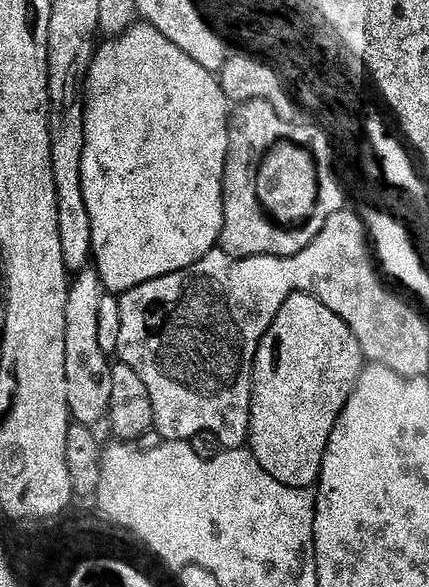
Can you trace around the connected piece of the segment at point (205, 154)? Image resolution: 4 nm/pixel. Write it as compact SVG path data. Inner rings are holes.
M136 22L120 36L105 39L97 47L92 65L88 67L88 78L84 82L82 93L84 109L84 145L82 146L82 198L86 198L86 210L90 216L90 234L92 235L92 255L96 273L104 284L108 294L123 294L150 282L154 278L162 278L166 274L174 274L178 270L186 270L186 266L194 266L206 254L210 254L220 243L222 234L222 178L228 153L228 118L230 102L222 90L219 79L207 72L194 58L190 58L170 38L166 38L154 26Z

